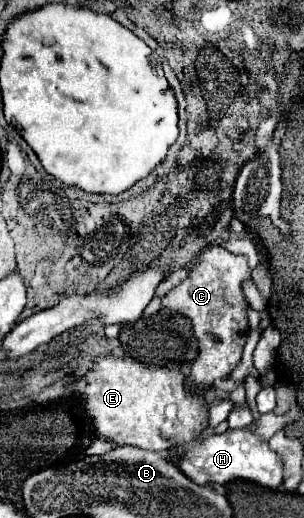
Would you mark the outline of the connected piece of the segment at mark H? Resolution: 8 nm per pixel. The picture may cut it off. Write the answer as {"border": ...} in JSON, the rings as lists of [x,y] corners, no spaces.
{"border":[[[252,426],[240,430],[228,430],[226,434],[210,434],[204,442],[192,442],[186,450],[184,458],[178,462],[178,468],[190,476],[196,484],[226,484],[230,480],[242,478],[256,482],[266,488],[282,486],[282,466],[278,456],[262,442],[254,432]]]}

